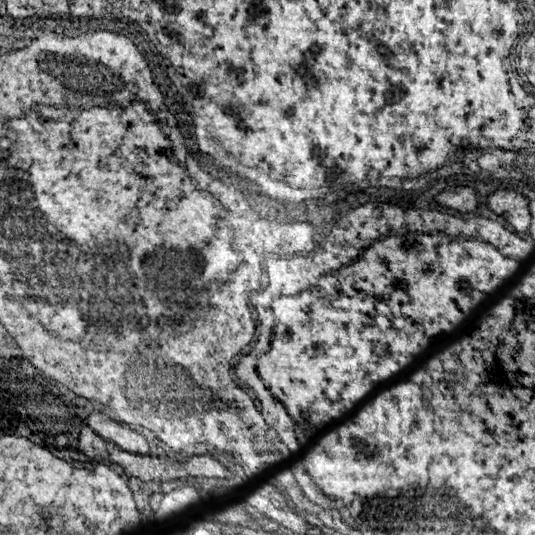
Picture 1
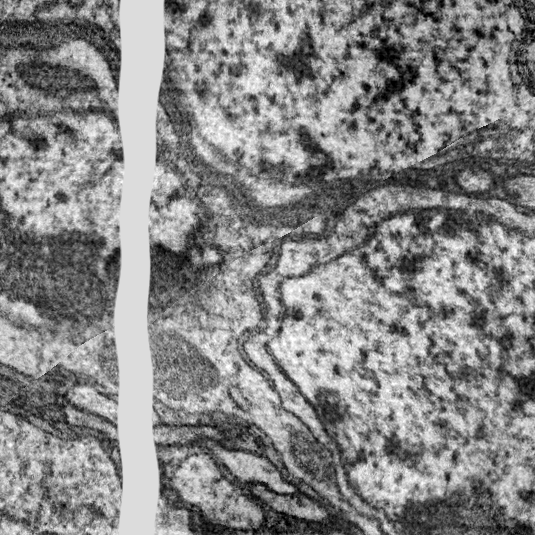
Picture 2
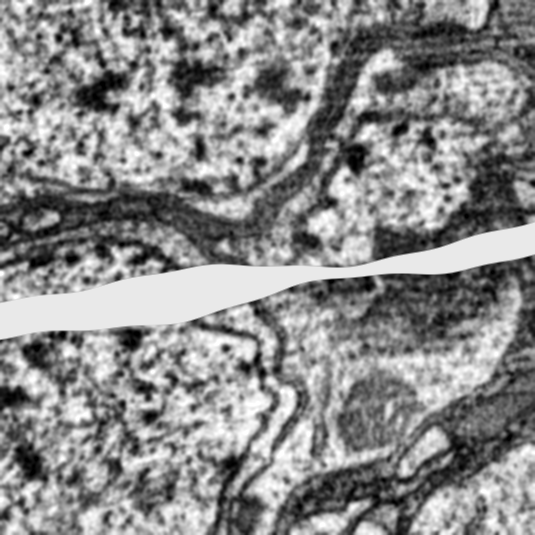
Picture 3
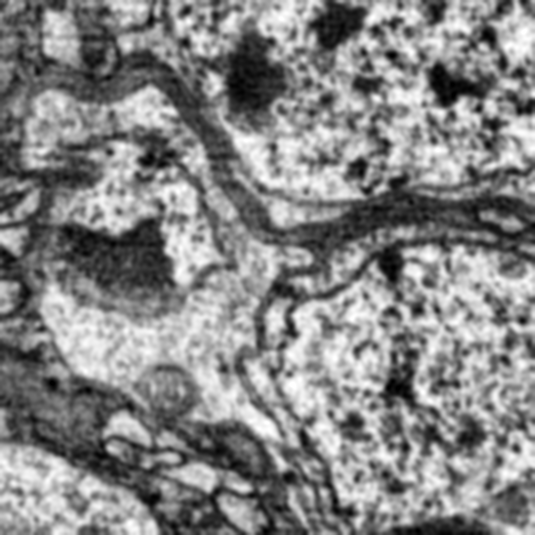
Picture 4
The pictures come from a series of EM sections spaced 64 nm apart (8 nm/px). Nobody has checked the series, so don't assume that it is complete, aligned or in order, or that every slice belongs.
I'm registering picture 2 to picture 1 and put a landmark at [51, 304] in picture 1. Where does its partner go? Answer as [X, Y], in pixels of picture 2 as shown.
[9, 301]

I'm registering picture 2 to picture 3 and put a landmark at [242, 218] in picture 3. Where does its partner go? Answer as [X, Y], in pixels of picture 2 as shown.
[260, 208]

